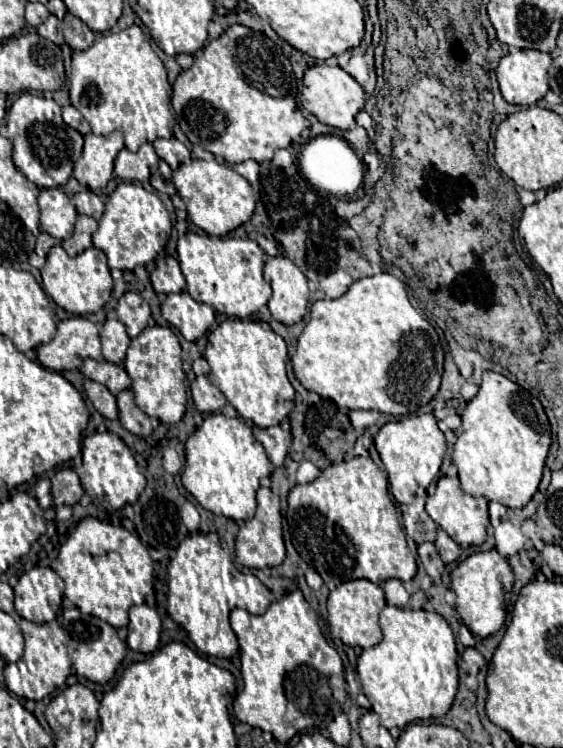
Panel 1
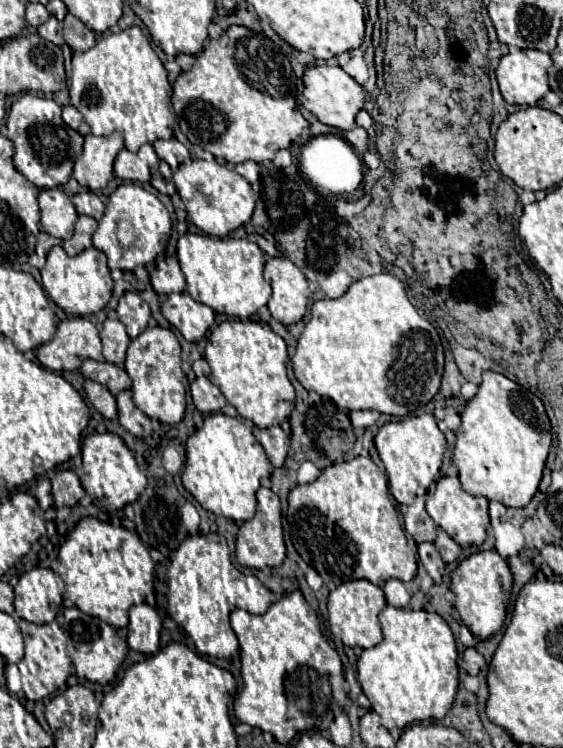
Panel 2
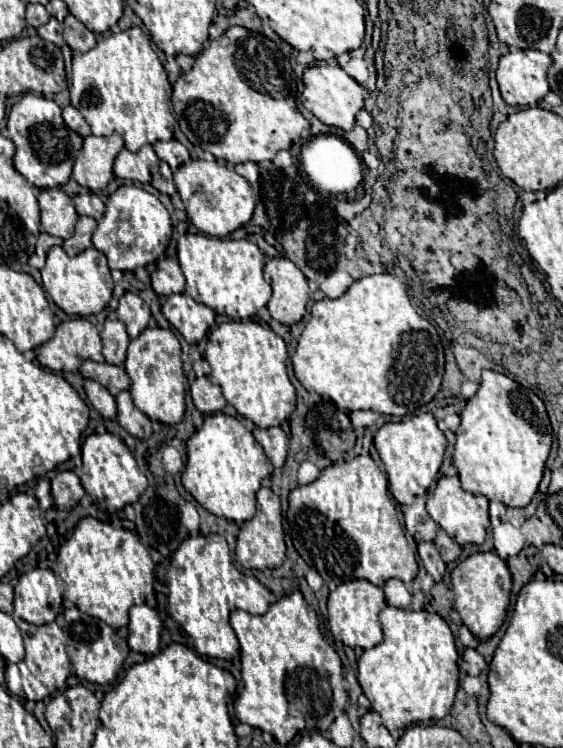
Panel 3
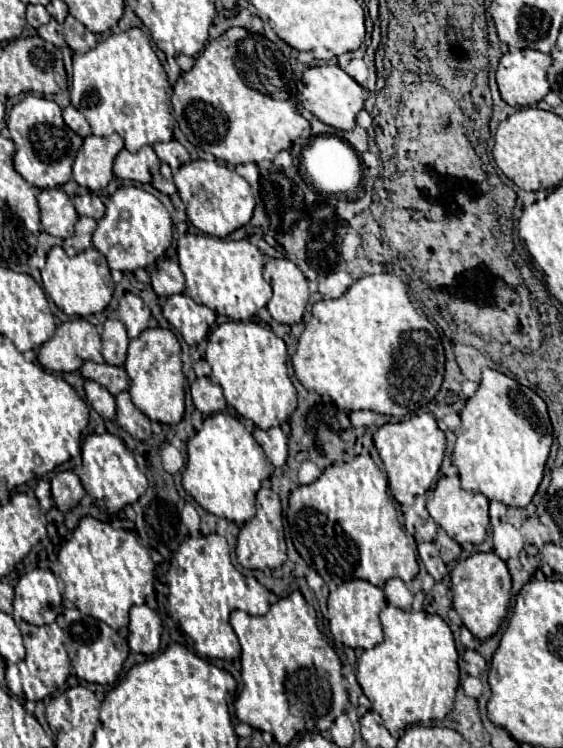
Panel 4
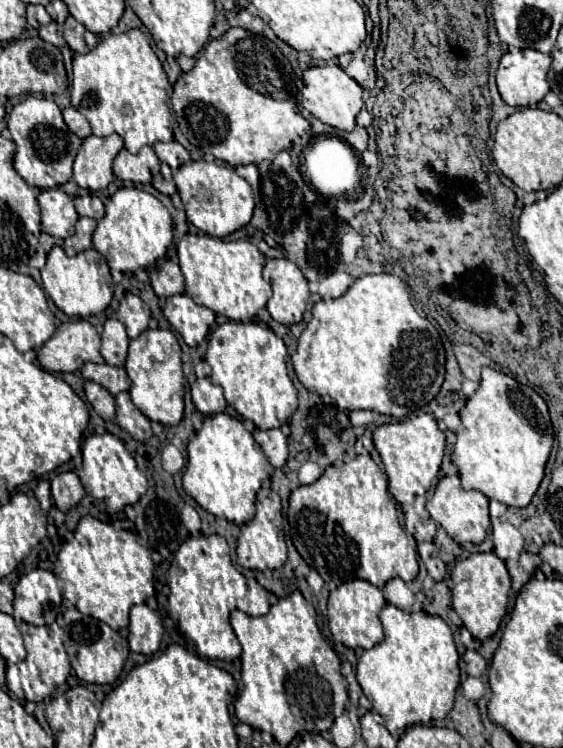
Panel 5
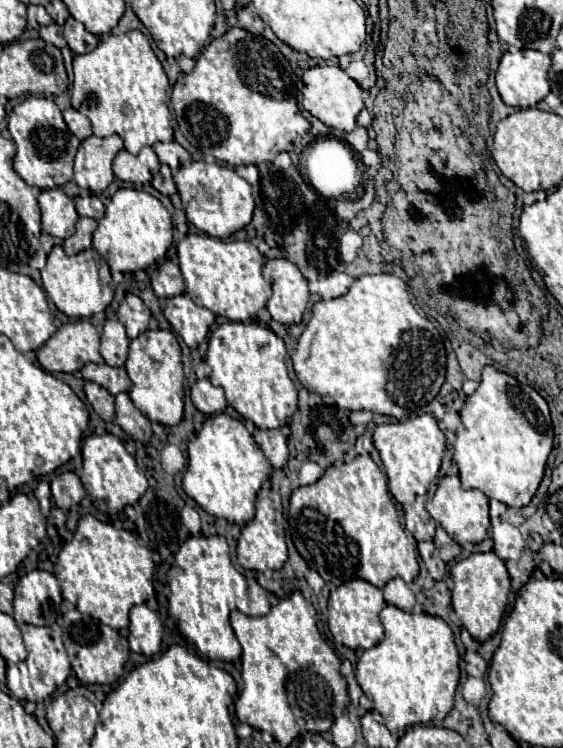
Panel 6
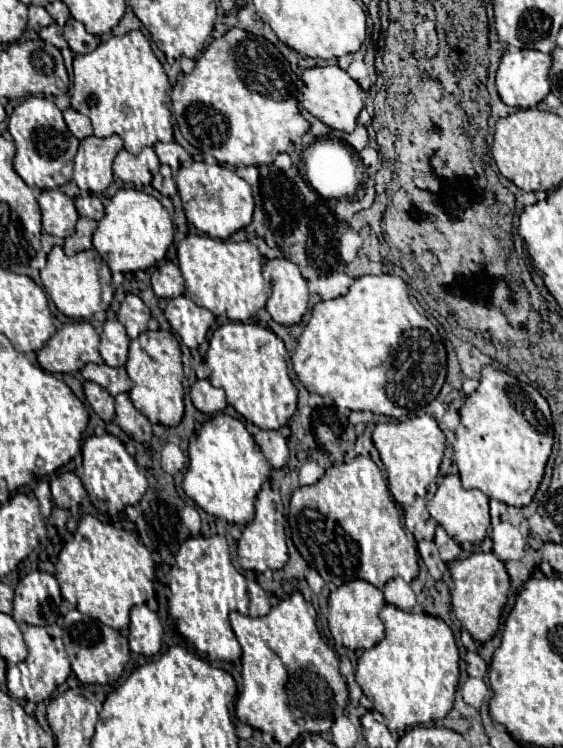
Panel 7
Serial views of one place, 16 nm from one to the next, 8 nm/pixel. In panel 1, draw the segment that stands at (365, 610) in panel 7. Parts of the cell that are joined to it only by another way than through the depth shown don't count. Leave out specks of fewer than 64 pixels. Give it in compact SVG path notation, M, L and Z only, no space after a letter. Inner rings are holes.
M350 580L340 584L328 596L328 624L334 638L340 638L348 646L370 648L382 640L378 614L386 606L384 590L370 580Z

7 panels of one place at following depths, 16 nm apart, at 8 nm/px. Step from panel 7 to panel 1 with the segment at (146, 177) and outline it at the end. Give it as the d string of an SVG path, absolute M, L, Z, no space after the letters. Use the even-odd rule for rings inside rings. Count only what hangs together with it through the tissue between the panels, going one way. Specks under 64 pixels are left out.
M151 143L143 144L140 149L134 153L130 150L122 150L116 160L114 160L114 172L122 180L136 180L136 182L149 181L151 171L148 164L159 162L154 147Z

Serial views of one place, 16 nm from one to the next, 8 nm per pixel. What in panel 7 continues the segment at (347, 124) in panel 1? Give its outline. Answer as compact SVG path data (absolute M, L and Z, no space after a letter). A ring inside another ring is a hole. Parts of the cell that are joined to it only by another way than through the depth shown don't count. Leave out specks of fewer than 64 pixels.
M332 64L332 66L314 66L304 70L302 74L304 80L304 98L302 98L302 106L316 116L320 122L324 122L326 126L334 128L334 130L342 130L342 132L352 132L356 128L356 118L360 114L360 110L364 108L364 92L358 86L356 80L352 80L340 66Z

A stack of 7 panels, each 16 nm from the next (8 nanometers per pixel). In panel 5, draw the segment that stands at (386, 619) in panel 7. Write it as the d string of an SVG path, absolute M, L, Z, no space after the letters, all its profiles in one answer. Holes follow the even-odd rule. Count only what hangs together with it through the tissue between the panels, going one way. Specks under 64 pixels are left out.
M386 606L380 612L384 640L358 660L356 678L372 708L384 718L390 732L404 730L412 724L428 724L442 720L454 706L458 688L458 650L450 626L440 616L426 612L404 612Z

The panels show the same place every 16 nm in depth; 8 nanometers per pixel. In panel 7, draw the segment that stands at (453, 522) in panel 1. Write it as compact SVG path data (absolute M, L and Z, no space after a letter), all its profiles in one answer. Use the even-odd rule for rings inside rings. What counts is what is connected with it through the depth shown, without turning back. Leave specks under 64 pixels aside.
M444 476L438 484L436 496L428 502L426 508L428 508L430 516L458 544L464 544L464 542L478 544L478 542L482 542L491 526L490 514L488 514L488 496L482 494L480 490L464 490L458 476Z

